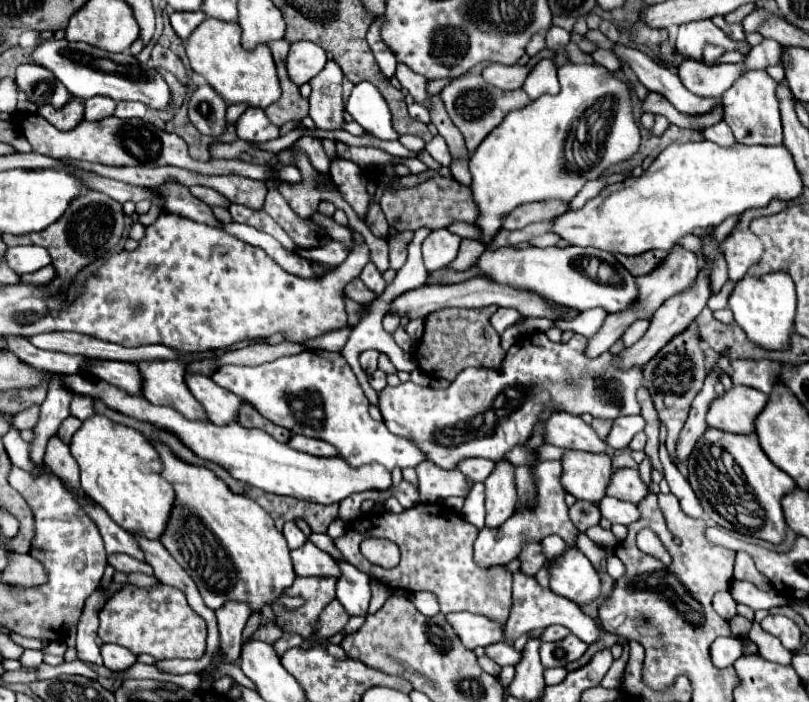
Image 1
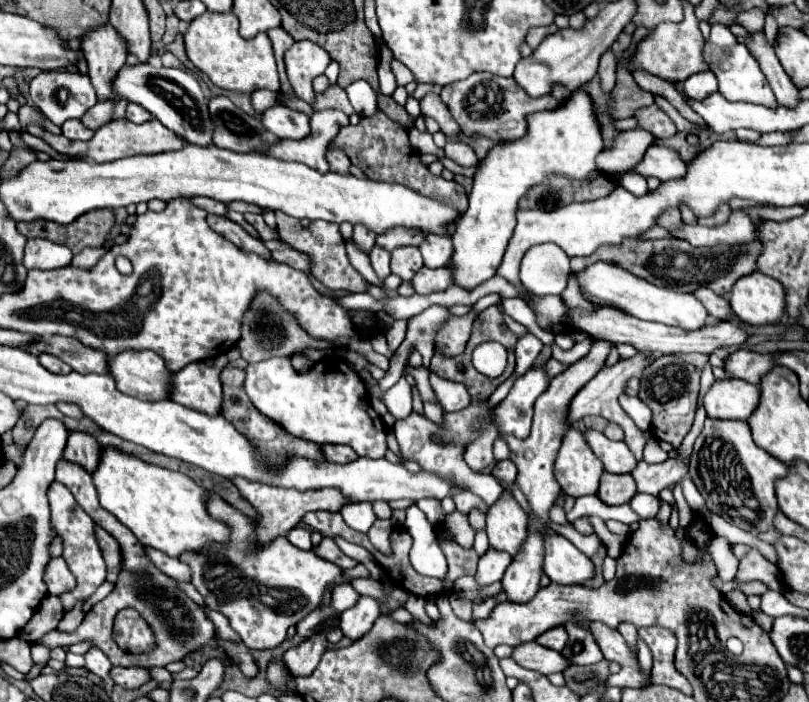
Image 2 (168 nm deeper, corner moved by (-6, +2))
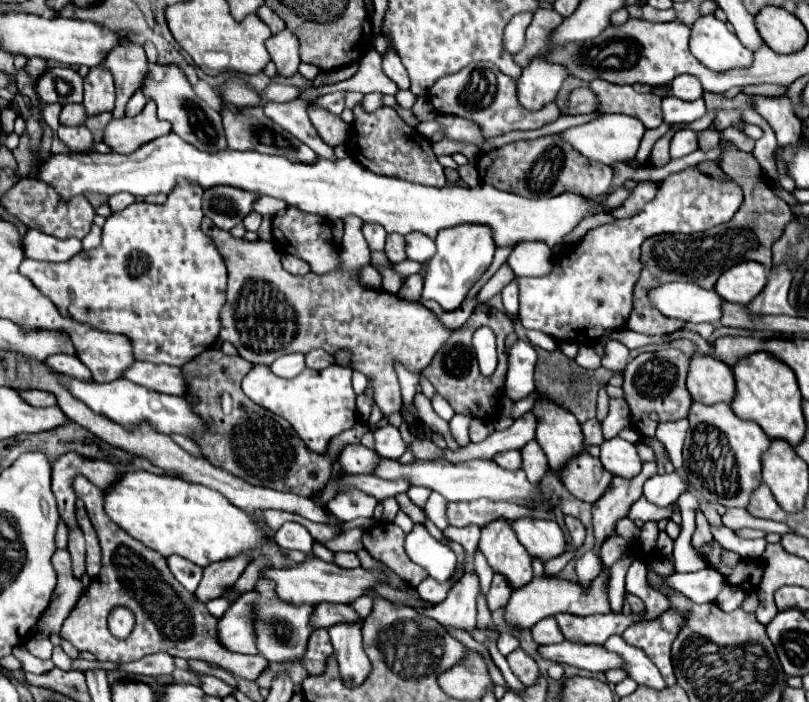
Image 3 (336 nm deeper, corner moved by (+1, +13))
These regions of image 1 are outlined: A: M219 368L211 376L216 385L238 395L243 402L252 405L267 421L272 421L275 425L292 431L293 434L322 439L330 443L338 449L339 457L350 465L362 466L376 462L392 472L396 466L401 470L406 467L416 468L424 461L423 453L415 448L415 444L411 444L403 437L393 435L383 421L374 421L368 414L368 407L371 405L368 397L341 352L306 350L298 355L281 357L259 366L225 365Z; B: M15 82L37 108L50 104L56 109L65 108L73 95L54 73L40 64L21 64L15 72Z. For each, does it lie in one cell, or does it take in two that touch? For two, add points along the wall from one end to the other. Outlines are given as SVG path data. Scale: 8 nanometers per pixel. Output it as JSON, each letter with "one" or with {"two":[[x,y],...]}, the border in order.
{"A":"one","B":"one"}

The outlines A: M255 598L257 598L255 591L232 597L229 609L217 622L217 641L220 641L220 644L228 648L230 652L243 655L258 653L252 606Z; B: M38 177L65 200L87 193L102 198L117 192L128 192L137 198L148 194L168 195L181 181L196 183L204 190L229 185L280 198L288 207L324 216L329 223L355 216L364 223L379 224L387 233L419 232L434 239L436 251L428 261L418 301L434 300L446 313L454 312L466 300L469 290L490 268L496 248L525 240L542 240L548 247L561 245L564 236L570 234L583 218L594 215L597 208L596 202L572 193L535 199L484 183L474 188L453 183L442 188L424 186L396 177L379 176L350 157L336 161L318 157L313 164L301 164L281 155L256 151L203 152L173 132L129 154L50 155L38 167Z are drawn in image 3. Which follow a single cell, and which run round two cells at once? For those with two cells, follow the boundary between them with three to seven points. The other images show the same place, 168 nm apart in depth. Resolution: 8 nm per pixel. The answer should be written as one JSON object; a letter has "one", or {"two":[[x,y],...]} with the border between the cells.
{"A":"one","B":{"two":[[434,239],[444,227],[477,223],[490,229],[492,240],[497,247]]}}

